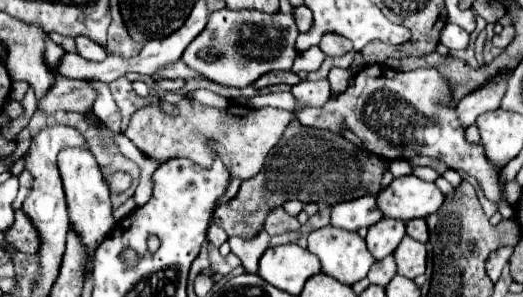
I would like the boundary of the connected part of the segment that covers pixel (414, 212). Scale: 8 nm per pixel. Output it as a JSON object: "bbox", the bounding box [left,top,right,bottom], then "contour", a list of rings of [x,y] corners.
{"bbox":[377,175,443,221],"contour":[[[415,175],[393,179],[379,195],[377,207],[383,217],[411,221],[415,217],[427,217],[435,213],[443,203],[443,193],[435,183],[421,181]]]}

